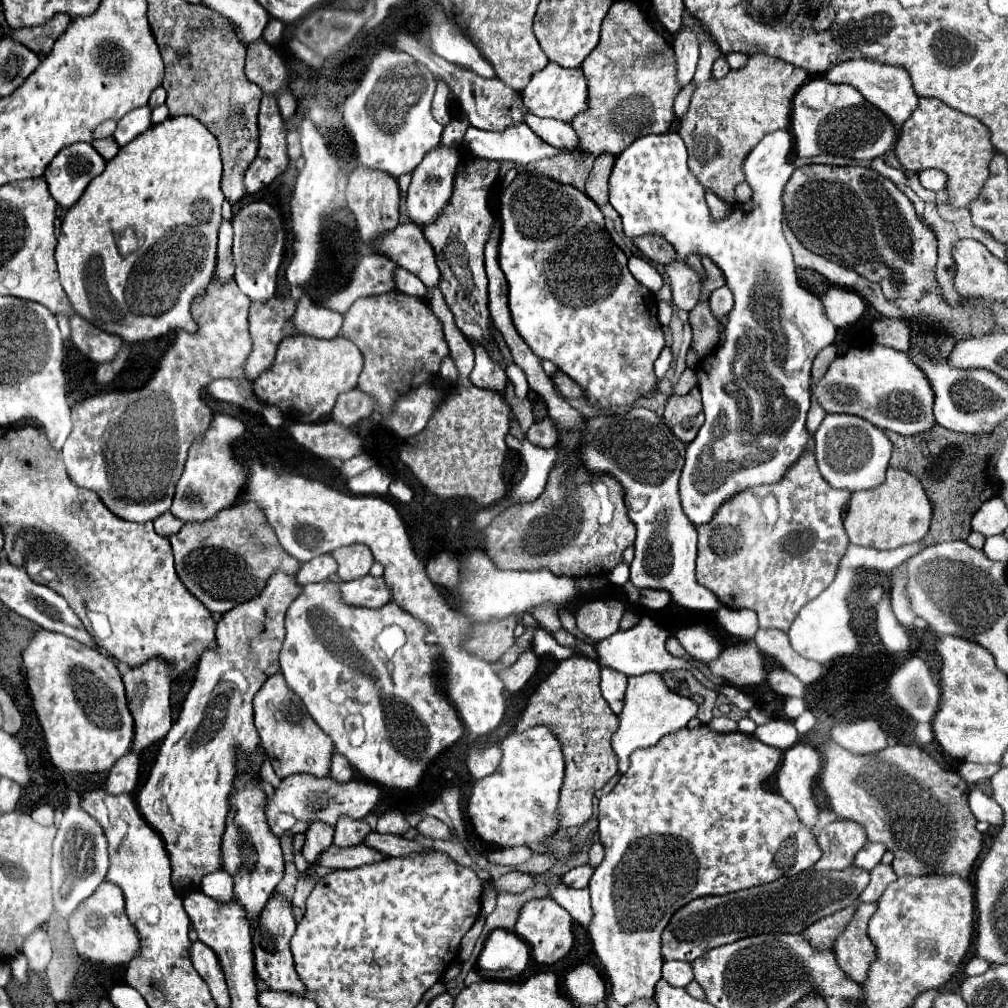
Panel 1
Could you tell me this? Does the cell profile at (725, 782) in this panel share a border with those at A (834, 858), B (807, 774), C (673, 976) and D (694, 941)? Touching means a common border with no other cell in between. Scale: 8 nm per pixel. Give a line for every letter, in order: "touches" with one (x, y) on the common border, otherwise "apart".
A: touches (821, 853)
B: touches (795, 810)
C: touches (660, 969)
D: touches (722, 894)

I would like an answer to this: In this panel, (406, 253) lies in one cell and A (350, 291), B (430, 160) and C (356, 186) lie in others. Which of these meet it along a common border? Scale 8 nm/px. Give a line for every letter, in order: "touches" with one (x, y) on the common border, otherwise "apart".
A: touches (389, 257)
B: touches (416, 223)
C: touches (389, 230)

